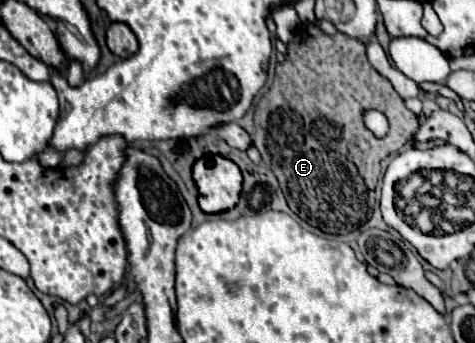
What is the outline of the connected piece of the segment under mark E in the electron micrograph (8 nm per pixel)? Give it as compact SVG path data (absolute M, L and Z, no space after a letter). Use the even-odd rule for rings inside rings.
M301 27L295 39L287 45L289 53L285 63L275 69L275 81L269 93L263 97L265 107L255 109L255 147L261 153L263 163L275 173L279 185L285 193L287 205L309 225L321 229L323 233L345 235L359 229L373 215L375 207L375 185L381 171L381 159L393 151L399 151L409 143L419 131L419 119L411 113L403 99L395 93L387 77L383 77L365 55L365 43L347 37L345 33L325 35L315 27L315 35ZM367 109L381 111L389 121L389 131L385 137L375 137L363 125L363 113Z

